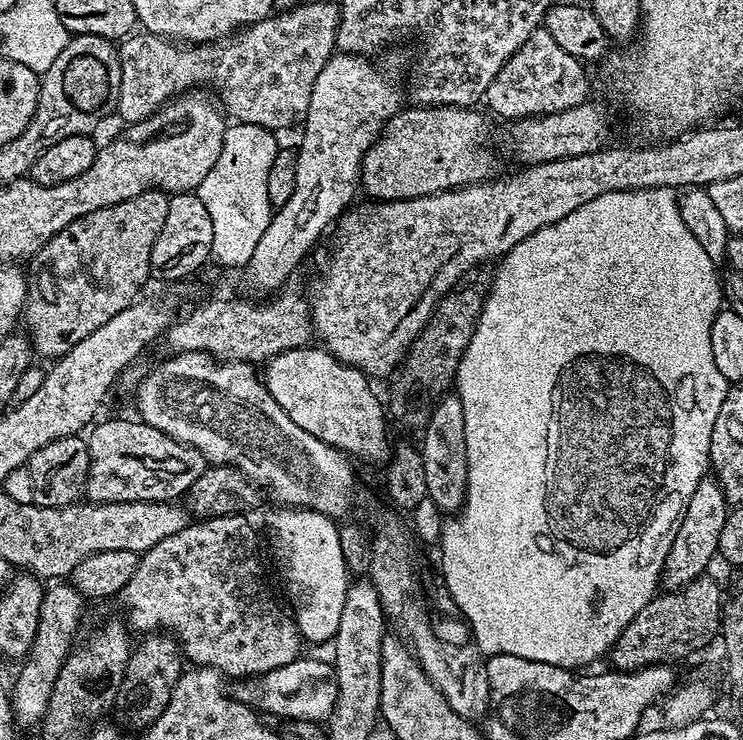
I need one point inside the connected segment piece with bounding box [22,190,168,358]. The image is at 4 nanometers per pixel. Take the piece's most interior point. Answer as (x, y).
(95, 268)

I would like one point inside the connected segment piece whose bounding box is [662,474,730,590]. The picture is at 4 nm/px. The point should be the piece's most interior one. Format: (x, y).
(695, 544)

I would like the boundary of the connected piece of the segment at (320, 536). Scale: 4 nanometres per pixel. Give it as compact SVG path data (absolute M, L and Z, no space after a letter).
M280 506L274 510L268 524L274 536L277 554L285 556L282 566L284 582L296 627L307 643L329 643L337 632L348 585L339 525L331 517L312 509Z

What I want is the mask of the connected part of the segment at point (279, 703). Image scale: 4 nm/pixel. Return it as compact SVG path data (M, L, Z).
M304 659L286 662L286 666L278 666L278 670L270 670L263 676L245 679L238 692L239 699L261 714L269 712L272 716L282 716L285 721L327 721L338 698L335 667L329 661L327 664L324 660Z

